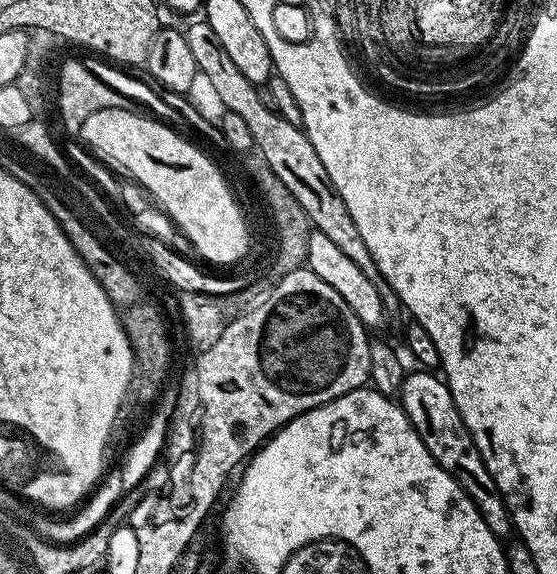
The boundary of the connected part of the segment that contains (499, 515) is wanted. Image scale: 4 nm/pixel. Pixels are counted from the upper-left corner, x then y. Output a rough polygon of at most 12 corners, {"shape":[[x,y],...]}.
{"shape":[[406,373],[401,409],[495,537],[513,518],[444,377]]}

